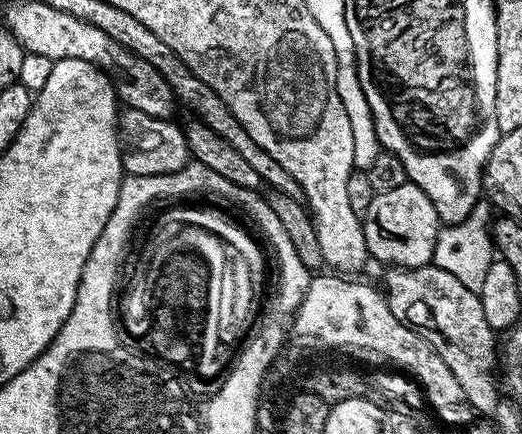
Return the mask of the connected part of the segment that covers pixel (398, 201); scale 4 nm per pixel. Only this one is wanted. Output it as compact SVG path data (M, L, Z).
M407 182L399 189L373 196L363 222L370 256L390 268L413 268L432 264L439 220L431 197L419 185Z

